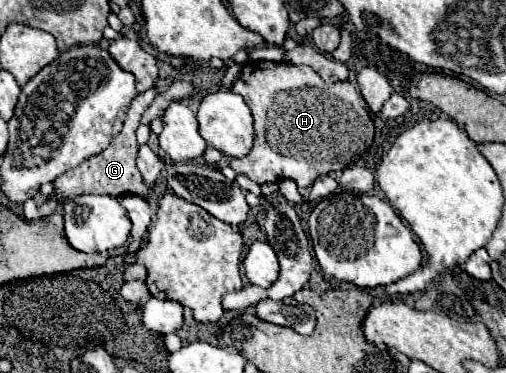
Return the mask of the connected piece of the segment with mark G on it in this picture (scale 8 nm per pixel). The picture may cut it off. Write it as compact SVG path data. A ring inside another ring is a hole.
M149 88L147 92L139 94L139 96L131 102L131 106L129 106L129 110L127 110L127 118L125 118L125 122L123 122L123 128L121 128L121 132L119 132L117 136L113 136L111 144L109 144L103 152L87 158L85 162L81 162L79 166L67 170L65 174L61 174L61 176L55 180L55 190L53 190L53 194L59 198L59 208L61 208L67 200L75 200L75 196L81 196L81 194L109 194L109 196L139 194L139 196L143 196L143 198L149 198L149 196L151 196L151 190L143 184L141 174L139 174L139 170L137 170L137 166L135 166L135 156L137 156L137 150L139 150L139 144L137 144L137 140L135 140L135 130L137 130L137 126L139 126L139 116L141 116L141 114L145 112L145 108L151 104L151 100L155 98L155 94L157 94L155 88Z

